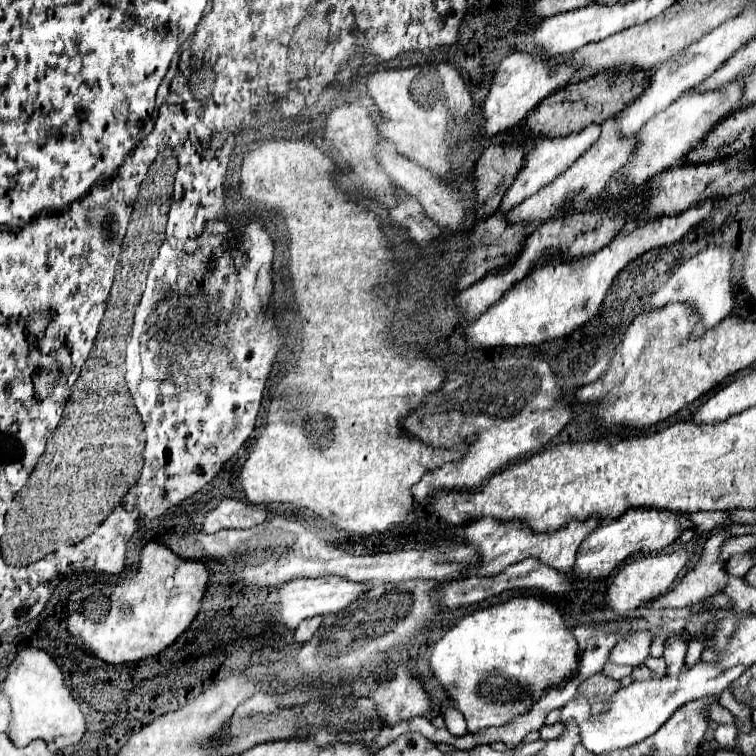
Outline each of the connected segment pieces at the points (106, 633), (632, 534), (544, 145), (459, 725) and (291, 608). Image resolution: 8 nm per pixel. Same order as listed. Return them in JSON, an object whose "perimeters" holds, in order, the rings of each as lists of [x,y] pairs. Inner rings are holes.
{"perimeters":[[[[149,542],[141,552],[139,572],[107,594],[93,594],[79,612],[69,616],[69,634],[79,646],[109,664],[139,662],[161,654],[189,630],[201,612],[201,600],[209,582],[209,570],[199,560],[185,560],[169,548]]],[[[631,508],[621,516],[621,520],[605,520],[591,536],[585,538],[577,552],[577,562],[573,568],[573,576],[583,578],[603,578],[609,576],[613,568],[617,568],[623,560],[635,554],[651,554],[661,548],[673,544],[685,530],[695,530],[695,524],[685,514],[661,512],[651,508]]],[[[591,124],[589,128],[583,128],[581,132],[575,132],[575,134],[569,134],[569,136],[537,138],[535,146],[527,154],[523,170],[519,172],[517,180],[513,182],[513,186],[505,192],[505,198],[503,198],[499,210],[509,210],[509,208],[521,204],[521,200],[525,200],[525,196],[531,196],[533,192],[541,190],[541,186],[553,182],[561,172],[565,172],[565,168],[569,168],[569,164],[573,164],[573,160],[577,160],[585,150],[589,150],[589,146],[593,146],[597,142],[599,134],[601,134],[601,126],[599,124]]],[[[449,708],[449,710],[443,714],[443,718],[445,718],[445,724],[447,724],[447,728],[449,728],[449,732],[451,732],[453,736],[465,736],[465,734],[469,734],[469,732],[467,732],[465,718],[461,716],[461,712],[459,712],[457,708]]],[[[321,576],[321,578],[295,578],[289,580],[279,590],[279,616],[289,628],[297,628],[301,620],[317,616],[317,614],[337,614],[341,610],[347,610],[351,602],[359,600],[367,588],[359,582],[351,582],[343,576]]]]}

